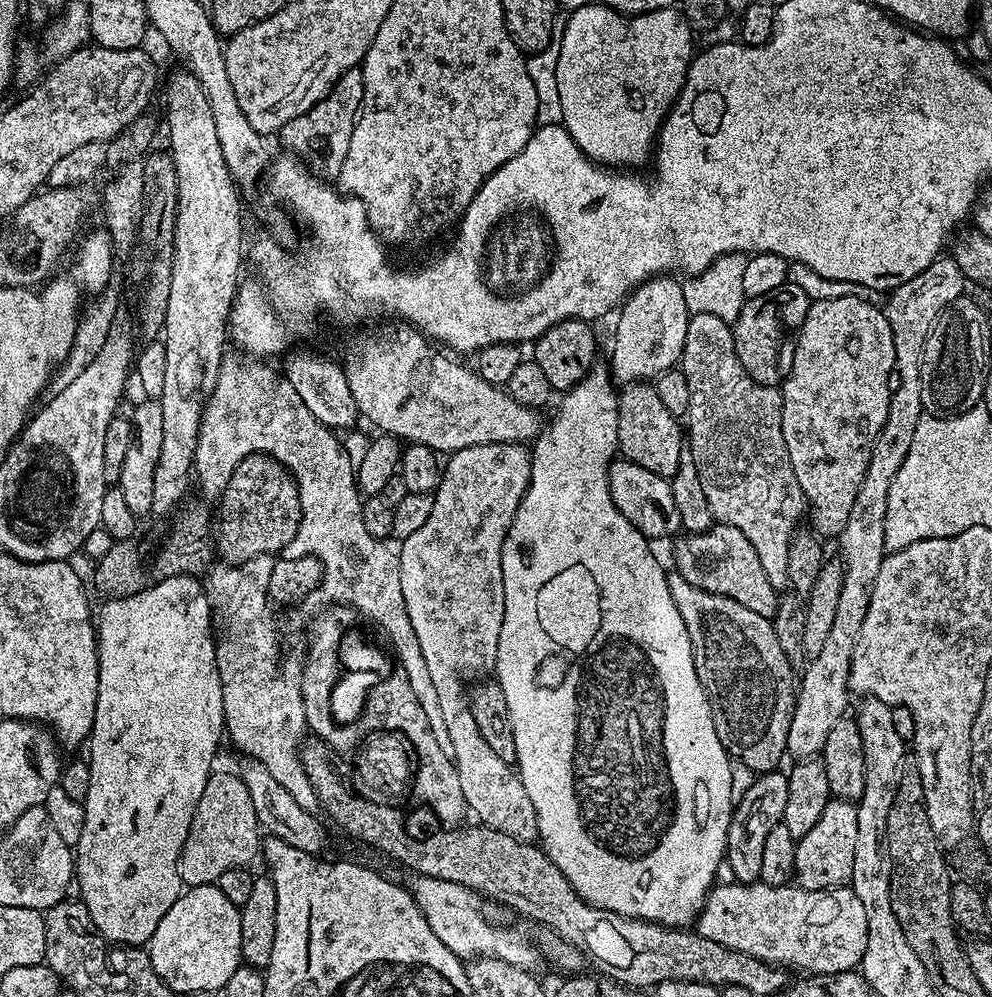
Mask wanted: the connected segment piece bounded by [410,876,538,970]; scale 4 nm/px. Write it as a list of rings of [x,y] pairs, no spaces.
[[[416,876],[413,881],[413,884],[410,884],[412,897],[416,900],[418,910],[430,924],[430,930],[434,930],[434,934],[442,938],[442,946],[449,948],[461,961],[468,962],[473,958],[489,956],[516,968],[534,969],[536,960],[538,961],[537,947],[531,945],[522,933],[491,924],[480,909],[477,893],[458,882],[446,882],[446,878]]]

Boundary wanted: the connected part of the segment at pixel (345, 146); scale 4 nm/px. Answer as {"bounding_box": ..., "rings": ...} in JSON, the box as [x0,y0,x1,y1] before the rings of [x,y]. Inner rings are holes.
{"bounding_box":[282,67,364,182],"rings":[[[359,67],[346,70],[331,92],[306,114],[290,118],[282,129],[284,144],[291,155],[308,165],[308,171],[318,174],[325,182],[336,182],[340,179],[342,162],[346,162],[346,150],[350,150],[350,134],[354,134],[356,117],[364,101],[364,74]]]}

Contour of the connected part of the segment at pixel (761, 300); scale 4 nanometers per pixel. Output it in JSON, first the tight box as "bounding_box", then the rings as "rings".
{"bounding_box":[732,282,809,387],"rings":[[[785,282],[781,288],[776,288],[770,294],[762,294],[761,296],[750,296],[744,301],[741,313],[738,314],[737,320],[732,322],[734,350],[737,351],[738,362],[742,364],[742,369],[746,370],[746,374],[750,378],[754,378],[754,382],[758,382],[762,386],[777,387],[782,380],[782,364],[780,368],[780,339],[783,338],[784,332],[780,327],[785,324],[792,330],[799,329],[800,324],[806,318],[808,313],[809,298],[803,288]]]}

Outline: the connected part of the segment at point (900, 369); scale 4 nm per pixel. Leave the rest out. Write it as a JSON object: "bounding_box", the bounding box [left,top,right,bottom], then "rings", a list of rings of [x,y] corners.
{"bounding_box":[787,254,966,761],"rings":[[[948,254],[937,256],[934,262],[922,270],[910,282],[893,288],[887,297],[886,315],[890,322],[890,330],[894,334],[894,358],[899,378],[899,389],[892,393],[890,406],[886,410],[886,422],[874,442],[874,450],[870,454],[870,466],[866,466],[866,478],[862,478],[862,486],[858,486],[858,498],[854,498],[854,510],[850,510],[850,518],[846,518],[846,526],[841,530],[840,556],[844,566],[842,578],[842,594],[838,594],[838,610],[834,613],[834,623],[830,635],[817,656],[807,661],[796,690],[796,705],[790,718],[788,731],[787,755],[793,761],[810,760],[819,757],[826,746],[826,737],[834,722],[845,719],[850,693],[848,675],[850,662],[854,654],[854,642],[858,630],[862,630],[862,622],[866,618],[866,610],[870,607],[870,594],[874,594],[874,581],[878,578],[878,570],[882,570],[885,558],[884,535],[886,534],[886,502],[890,498],[890,482],[894,482],[894,474],[906,462],[906,454],[910,454],[910,442],[914,442],[914,430],[918,430],[918,422],[925,415],[922,406],[922,358],[928,336],[936,324],[936,318],[950,302],[965,295],[966,281],[958,262]]]}

